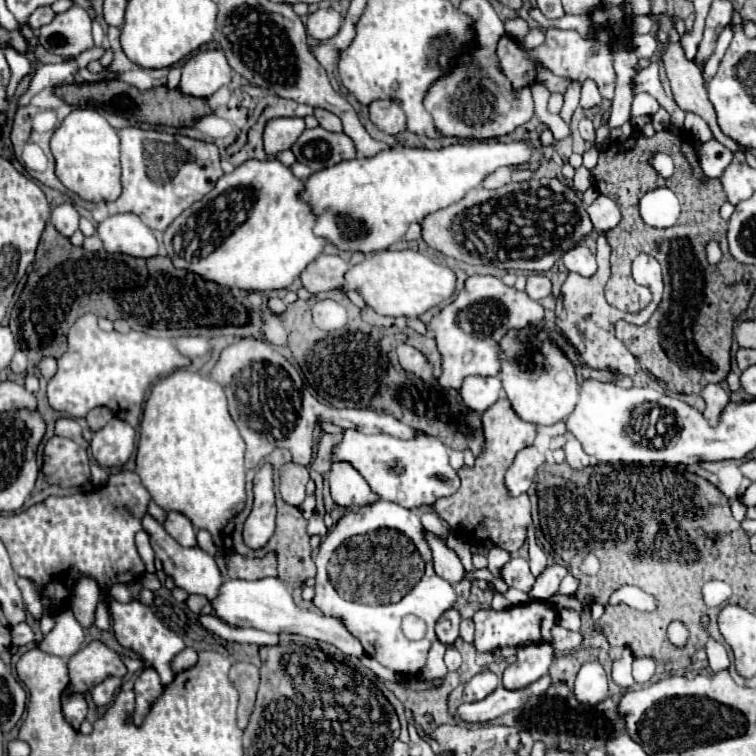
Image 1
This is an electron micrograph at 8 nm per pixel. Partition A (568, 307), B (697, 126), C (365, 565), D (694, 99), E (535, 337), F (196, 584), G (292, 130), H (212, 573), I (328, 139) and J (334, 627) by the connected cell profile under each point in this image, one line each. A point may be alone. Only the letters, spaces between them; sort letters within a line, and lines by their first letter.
A
B
C
D
E
F H
G
I
J

